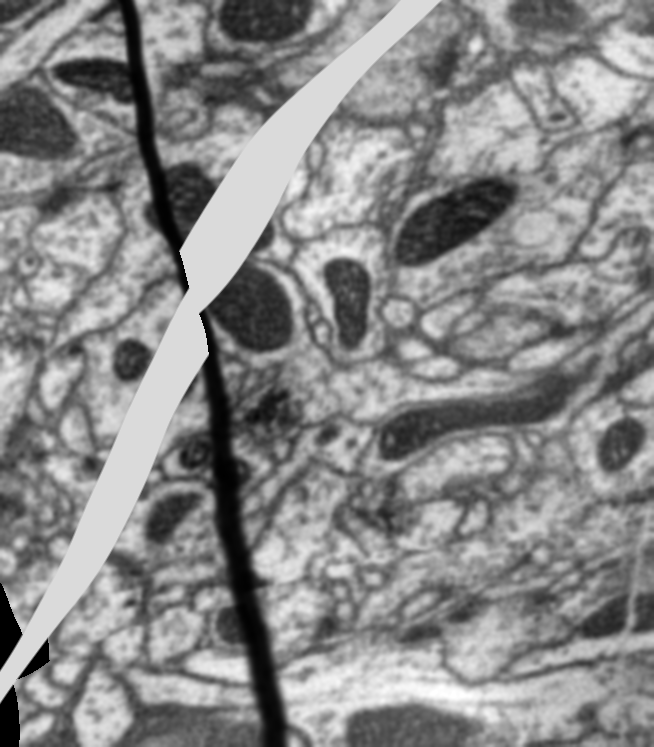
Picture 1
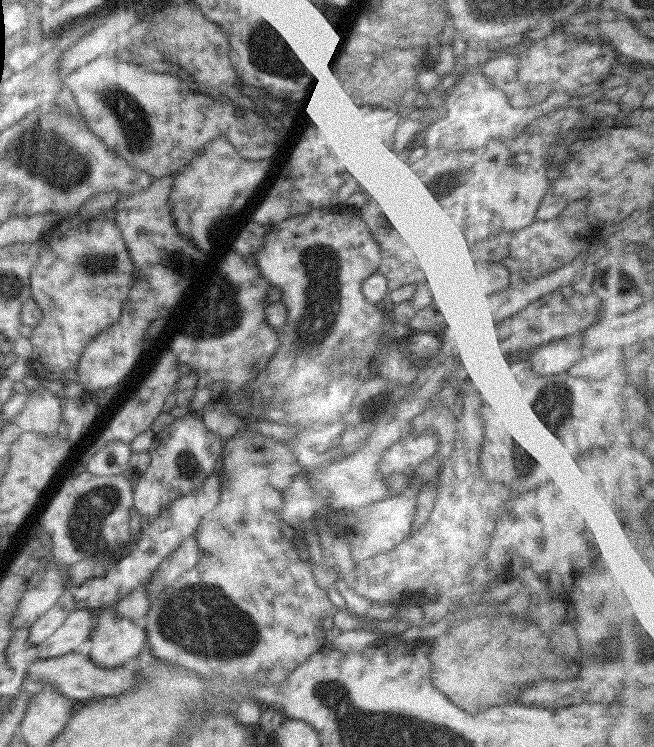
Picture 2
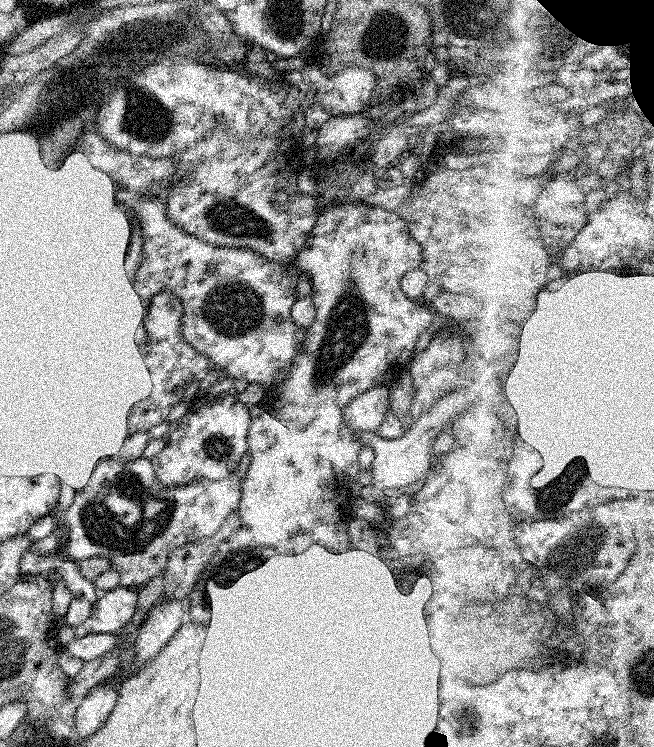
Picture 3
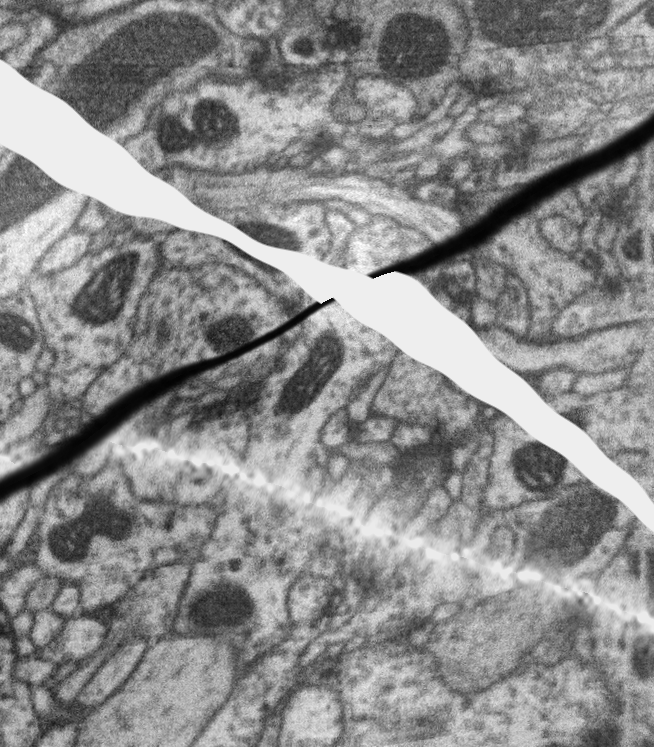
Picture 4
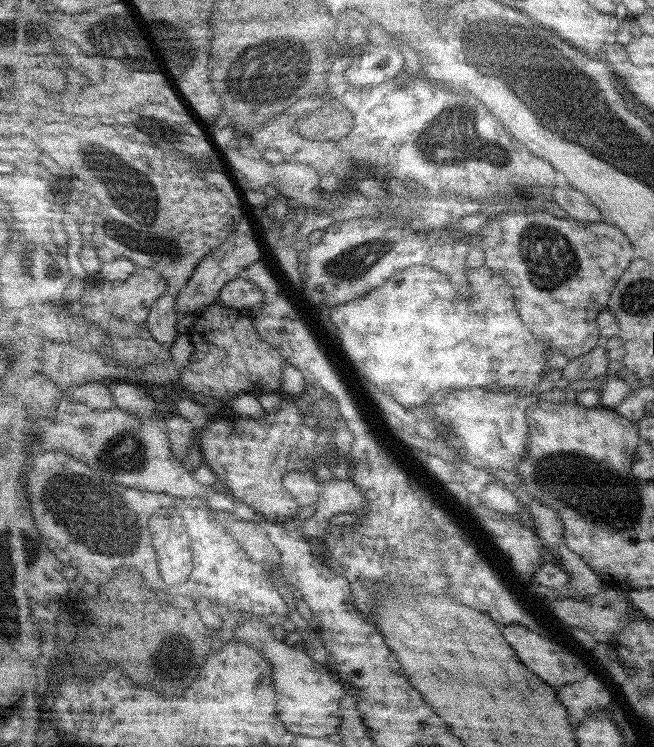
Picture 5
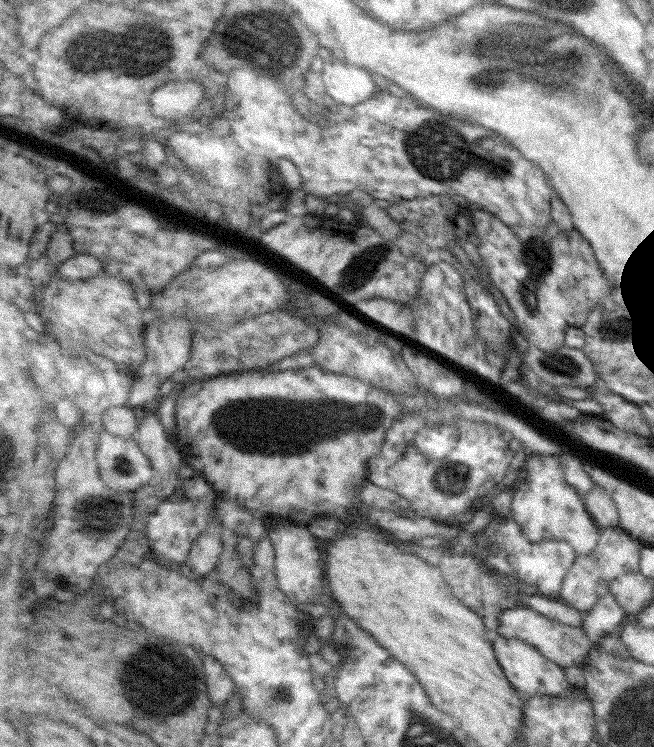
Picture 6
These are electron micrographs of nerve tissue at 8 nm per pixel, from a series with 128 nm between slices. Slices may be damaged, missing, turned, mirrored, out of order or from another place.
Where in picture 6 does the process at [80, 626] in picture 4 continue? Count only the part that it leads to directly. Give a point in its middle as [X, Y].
[569, 646]

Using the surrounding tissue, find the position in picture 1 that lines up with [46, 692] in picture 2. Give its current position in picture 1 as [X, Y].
[104, 707]

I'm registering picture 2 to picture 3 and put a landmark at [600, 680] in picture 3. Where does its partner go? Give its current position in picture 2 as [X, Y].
[608, 725]

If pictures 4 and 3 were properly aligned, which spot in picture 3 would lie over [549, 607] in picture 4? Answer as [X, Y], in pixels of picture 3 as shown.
[544, 623]

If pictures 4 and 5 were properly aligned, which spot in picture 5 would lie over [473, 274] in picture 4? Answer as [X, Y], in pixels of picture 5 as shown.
[200, 309]

